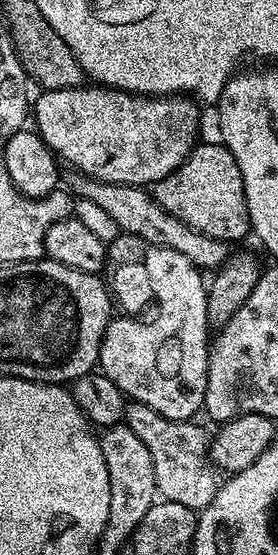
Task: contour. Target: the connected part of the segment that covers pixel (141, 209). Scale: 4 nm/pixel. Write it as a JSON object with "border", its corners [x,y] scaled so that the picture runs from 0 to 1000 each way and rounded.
{"border":[[[255,308],[245,319],[237,314],[234,333],[273,357],[302,355],[335,366],[353,366],[421,400],[432,422],[457,425],[460,420],[464,425],[489,427],[500,434],[529,434],[532,443],[622,445],[622,452],[651,452],[651,459],[680,465],[723,488],[791,485],[817,472],[824,461],[820,436],[766,431],[694,409],[651,402],[651,395],[608,387],[608,380],[583,377],[525,339],[493,333],[345,326],[342,321],[313,319],[281,308]]]}

